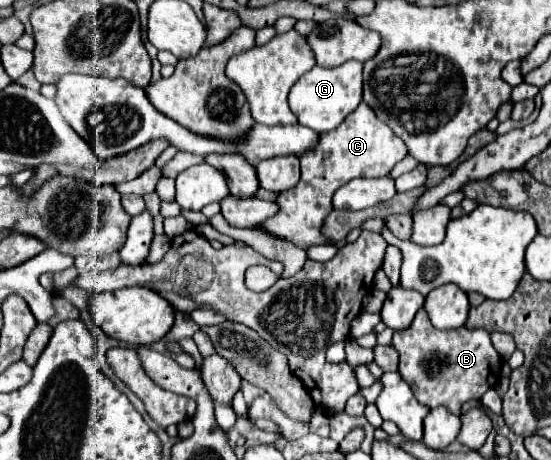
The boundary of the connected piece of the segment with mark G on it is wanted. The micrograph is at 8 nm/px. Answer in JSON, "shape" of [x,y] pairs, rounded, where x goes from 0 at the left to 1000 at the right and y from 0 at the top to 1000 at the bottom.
{"shape":[[[628,133],[624,141],[603,150],[574,141],[566,154],[552,159],[526,193],[523,224],[544,272],[563,276],[574,289],[610,280],[628,259],[628,250],[657,224],[657,137]]]}

